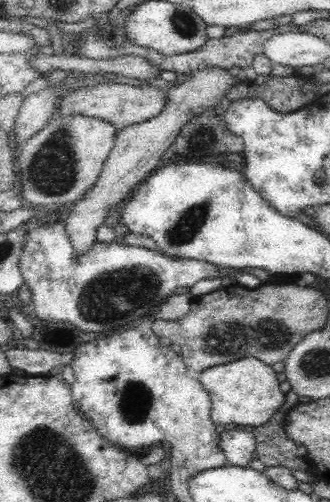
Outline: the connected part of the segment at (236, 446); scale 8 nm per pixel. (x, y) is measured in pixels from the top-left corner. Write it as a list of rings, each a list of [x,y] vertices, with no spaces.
[[[222,428],[219,434],[227,465],[247,467],[256,451],[255,438],[248,428]]]

